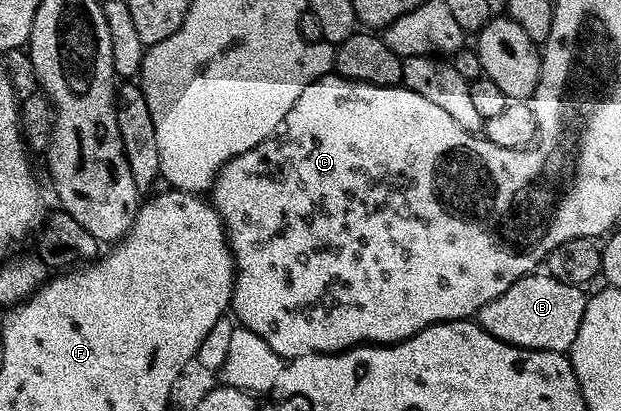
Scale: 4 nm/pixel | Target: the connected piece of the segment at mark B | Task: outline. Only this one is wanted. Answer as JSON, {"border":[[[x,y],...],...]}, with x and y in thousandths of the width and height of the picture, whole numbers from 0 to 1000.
{"border":[[[853,664],[831,679],[804,723],[784,732],[768,754],[767,783],[812,835],[824,844],[847,844],[850,854],[915,856],[926,830],[926,810],[939,781],[945,718],[931,691],[908,689],[882,664]]]}

